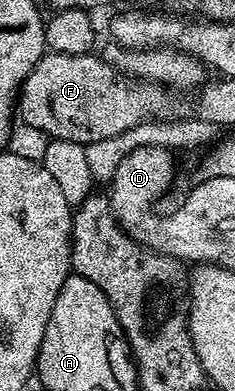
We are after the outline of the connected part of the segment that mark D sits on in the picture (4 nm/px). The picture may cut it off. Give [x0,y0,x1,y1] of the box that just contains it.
[108,146,175,251]

